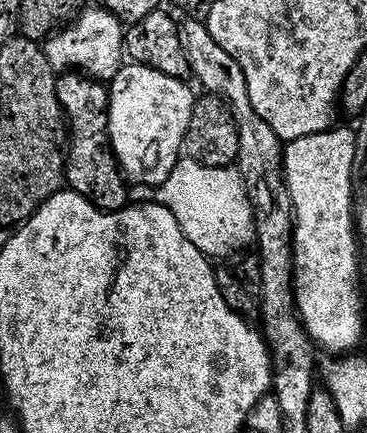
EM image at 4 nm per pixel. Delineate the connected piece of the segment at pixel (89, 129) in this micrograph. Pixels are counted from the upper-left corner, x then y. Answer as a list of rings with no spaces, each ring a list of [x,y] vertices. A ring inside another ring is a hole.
[[[66,69],[57,75],[55,81],[55,97],[59,97],[59,105],[65,114],[67,124],[67,146],[65,153],[64,186],[70,191],[79,193],[91,205],[101,211],[117,211],[130,202],[129,187],[109,140],[109,89],[100,79],[93,79],[80,69]]]

